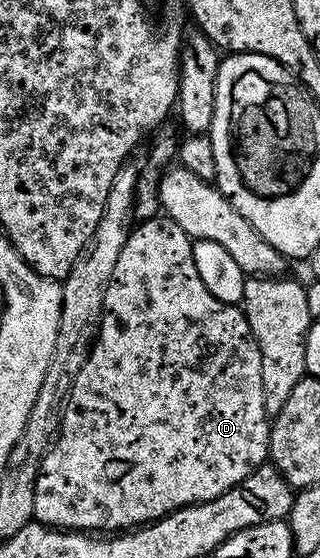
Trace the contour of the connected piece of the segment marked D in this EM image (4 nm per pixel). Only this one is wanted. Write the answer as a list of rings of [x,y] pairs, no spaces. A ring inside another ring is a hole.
[[[156,217],[144,219],[138,226],[136,231],[134,228],[128,234],[121,249],[121,257],[117,257],[117,265],[113,265],[113,277],[105,289],[99,333],[91,345],[85,365],[81,365],[81,373],[77,373],[71,392],[67,395],[59,434],[55,436],[55,442],[51,444],[39,466],[33,509],[35,519],[48,527],[88,533],[119,533],[124,529],[142,527],[144,523],[165,517],[182,507],[221,497],[221,493],[245,481],[249,473],[264,466],[269,459],[271,424],[265,409],[265,393],[261,389],[261,349],[257,349],[257,341],[249,329],[249,321],[243,315],[242,306],[222,303],[220,299],[213,297],[213,293],[209,293],[209,289],[205,289],[201,273],[197,273],[197,261],[193,261],[193,240],[185,233],[185,229],[181,229],[181,225],[177,225],[177,221]]]

